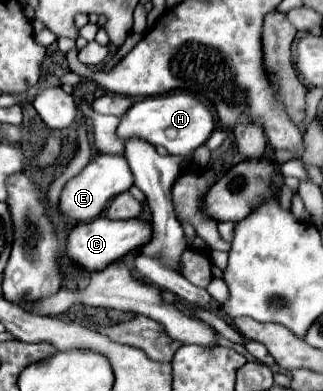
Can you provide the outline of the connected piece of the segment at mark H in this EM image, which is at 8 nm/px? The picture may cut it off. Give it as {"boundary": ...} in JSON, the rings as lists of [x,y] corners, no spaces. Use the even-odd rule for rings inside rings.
{"boundary":[[[169,93],[163,97],[147,97],[135,101],[121,117],[117,137],[121,141],[135,137],[151,143],[153,147],[161,145],[171,155],[189,155],[207,141],[213,127],[215,127],[215,115],[199,99],[187,93]]]}

